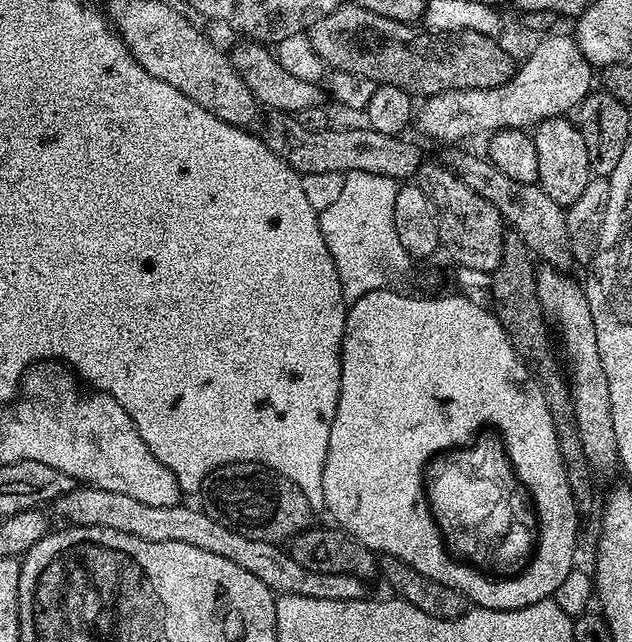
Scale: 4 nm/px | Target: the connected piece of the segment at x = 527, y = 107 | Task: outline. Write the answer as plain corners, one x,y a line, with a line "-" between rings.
548,34
539,42
540,45
528,56
525,64
517,67
515,76
507,80
501,88
467,88
443,92
437,96
429,96
418,108
418,128
436,140
464,140
467,136
476,136
479,132
491,134
501,128
519,128
521,130
535,129
543,120
555,116
564,116
568,111
579,109
589,92
594,88
594,68
589,64
582,50
576,45
571,35
558,36

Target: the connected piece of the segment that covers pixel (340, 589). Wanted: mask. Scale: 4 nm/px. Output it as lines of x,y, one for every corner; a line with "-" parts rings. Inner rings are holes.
73,486
65,496
59,496
54,501
54,508
58,515
72,526
102,526
103,528
113,528
114,530
122,530
122,534
134,534
134,538
146,538
146,542
186,542
186,546
198,546
198,550
210,550
210,554
218,554
218,558
230,558
230,562
234,562
234,566
242,566
242,570
254,574
254,578
258,578
258,582
262,582
274,594
280,596
301,596
302,598
318,598
319,601
342,602
343,604
351,604
363,601
367,596
367,584
361,577
351,575
348,572
342,574
330,574
329,572
319,572
318,570
310,570
298,566
298,562
294,562
294,558
287,551
283,552
283,547
271,544
270,542
262,542
250,538
246,534
238,534
238,530
230,530
230,526
222,526
222,522
218,522
214,518
210,518
207,512
199,507
187,508
187,503
181,502
174,506
146,506
142,502
138,502
138,498
130,498
130,494
114,494
110,490
102,490
101,488
93,488
91,486
-
296,575
300,575
304,579
304,584
292,580

